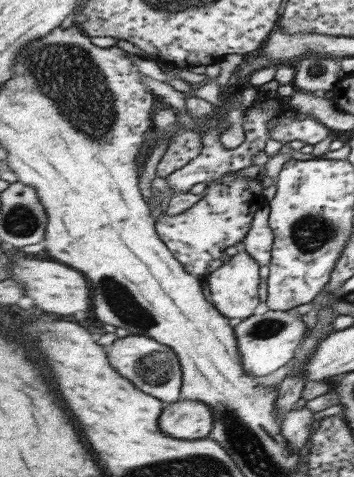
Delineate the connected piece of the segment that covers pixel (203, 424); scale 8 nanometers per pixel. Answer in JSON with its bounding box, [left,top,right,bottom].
[159,398,215,439]

